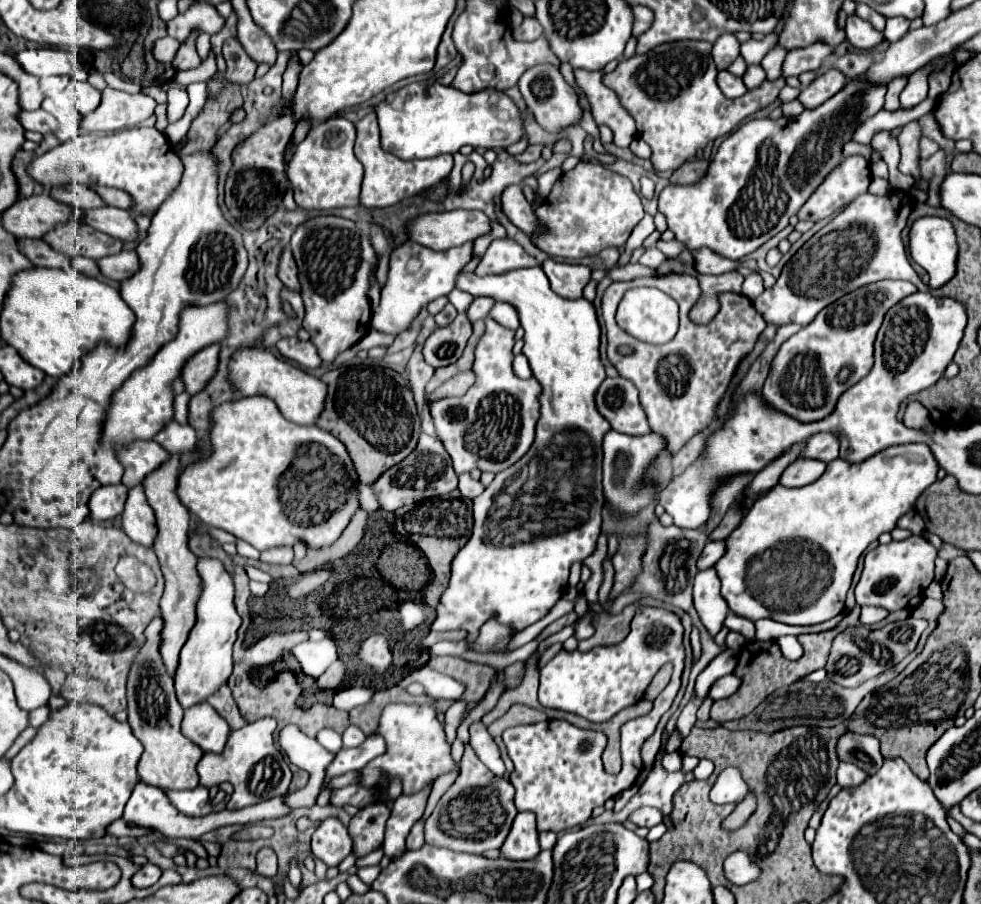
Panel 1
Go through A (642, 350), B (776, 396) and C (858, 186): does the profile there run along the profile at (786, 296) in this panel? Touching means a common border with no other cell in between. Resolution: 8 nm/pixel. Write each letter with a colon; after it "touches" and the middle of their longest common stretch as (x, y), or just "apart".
A: touches (759, 312)
B: touches (860, 288)
C: touches (855, 198)

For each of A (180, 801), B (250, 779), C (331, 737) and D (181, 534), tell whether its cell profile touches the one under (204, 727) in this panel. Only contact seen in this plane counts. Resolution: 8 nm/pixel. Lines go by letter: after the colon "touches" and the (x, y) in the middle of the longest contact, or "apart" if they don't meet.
A: apart
B: touches (223, 747)
C: apart
D: apart

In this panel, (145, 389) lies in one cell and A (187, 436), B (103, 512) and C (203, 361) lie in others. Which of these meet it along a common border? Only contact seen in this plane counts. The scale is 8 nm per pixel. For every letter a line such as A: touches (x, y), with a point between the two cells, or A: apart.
A: touches (161, 427)
B: touches (110, 484)
C: touches (192, 354)

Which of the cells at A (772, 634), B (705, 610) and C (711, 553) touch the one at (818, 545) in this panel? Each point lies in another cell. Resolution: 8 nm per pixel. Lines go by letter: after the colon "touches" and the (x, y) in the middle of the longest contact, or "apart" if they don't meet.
A: touches (798, 625)
B: touches (720, 588)
C: touches (724, 554)

